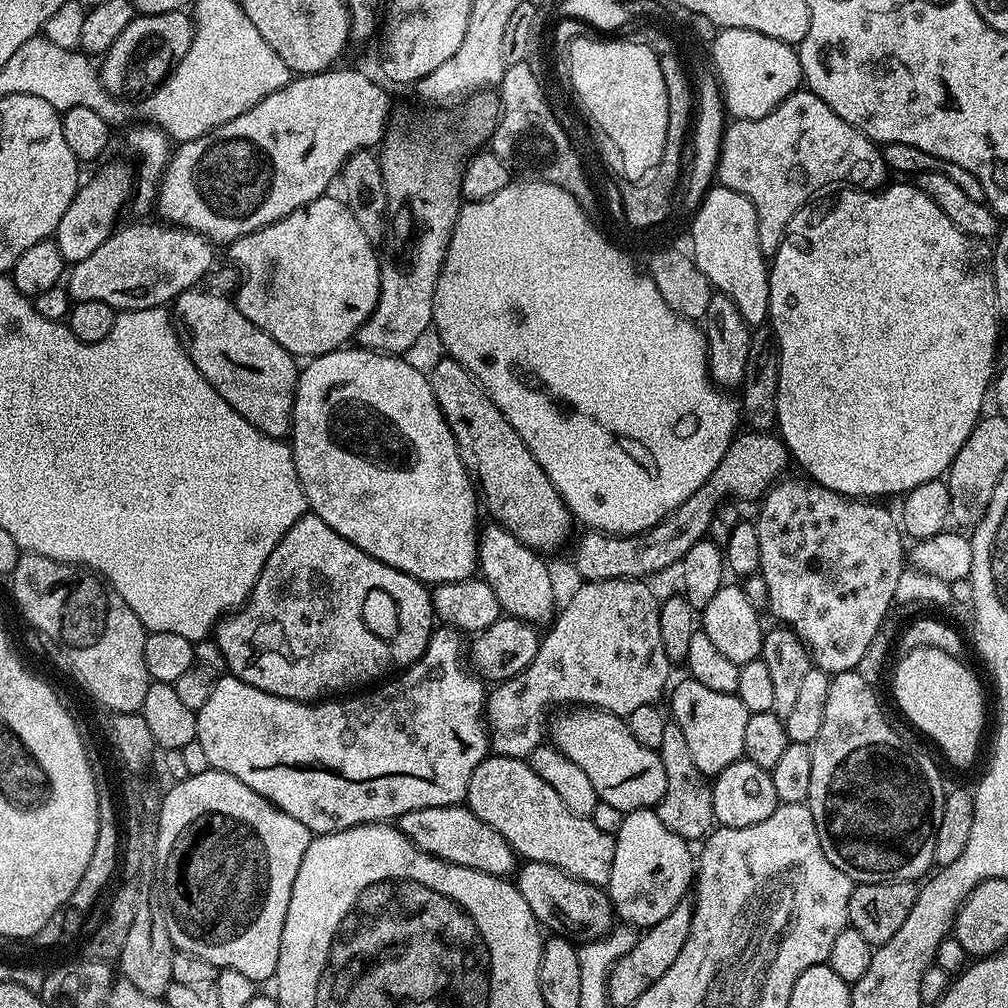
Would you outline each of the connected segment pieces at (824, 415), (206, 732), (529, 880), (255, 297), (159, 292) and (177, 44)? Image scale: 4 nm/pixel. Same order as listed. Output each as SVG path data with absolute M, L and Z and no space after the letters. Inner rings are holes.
M915 183L890 184L879 190L861 190L857 196L844 196L844 200L840 200L840 204L836 204L836 208L832 208L832 212L828 212L828 216L824 216L824 220L816 220L816 224L812 224L812 228L804 228L804 232L796 232L796 236L784 236L776 255L771 257L768 269L768 285L770 286L768 320L780 357L778 394L776 395L778 398L778 410L776 411L778 435L788 448L791 459L795 463L796 460L800 463L800 468L804 471L801 473L807 479L821 484L824 488L834 490L838 494L853 498L884 498L880 496L896 495L899 497L901 494L907 494L910 490L914 490L914 486L922 486L922 482L941 479L954 462L954 454L958 454L958 450L962 450L962 442L966 442L966 438L970 438L970 430L974 430L976 421L985 411L984 399L987 396L989 399L990 385L993 383L994 369L997 367L996 335L1000 332L1000 324L996 321L998 313L994 298L994 278L992 277L992 248L989 245L984 245L987 243L981 237L971 236L958 230L958 226L954 226L954 222L950 222L950 218L946 218L946 214L942 214L942 210L938 210L938 205L932 199L926 198L926 194L922 194L922 190L917 188Z
M447 626L437 627L433 631L424 653L413 664L409 664L407 668L403 669L397 675L400 676L397 680L389 679L384 682L389 682L389 684L381 683L376 686L381 686L381 688L373 687L368 690L373 690L373 692L365 691L363 694L356 694L351 698L332 698L327 702L301 702L278 698L274 694L266 694L246 682L242 682L236 676L224 674L224 677L209 690L204 705L195 709L195 740L201 744L203 753L206 754L209 769L230 774L234 778L238 778L238 782L246 782L246 786L250 786L250 790L266 797L271 804L276 805L286 814L290 814L290 818L298 818L298 822L302 822L302 826L306 826L314 834L341 832L359 824L392 822L410 810L464 804L468 798L470 774L474 774L474 770L484 761L485 756L489 755L490 732L486 727L486 684L466 663L466 644L465 641L463 644L460 640L463 640L461 633L456 629Z
M533 860L521 863L514 873L514 883L536 921L547 931L549 928L549 933L567 938L580 936L581 941L597 940L614 927L614 909L607 891L601 885L587 884L558 870L558 866Z
M325 194L314 202L286 214L286 218L276 220L264 228L259 228L257 232L251 232L248 236L232 241L230 245L232 260L236 263L237 270L240 271L240 289L237 290L236 296L234 295L234 303L238 310L242 310L242 314L246 314L246 318L250 318L250 322L254 322L254 326L266 330L266 334L270 334L270 338L274 338L274 342L281 344L293 356L311 358L332 352L335 348L345 347L355 337L356 331L372 317L372 311L378 302L380 293L380 260L378 255L376 256L375 250L377 249L374 247L374 243L362 234L362 228L358 226L354 214L348 209L345 201L340 198L335 200L332 194Z
M155 223L117 227L94 254L73 263L66 276L73 301L106 302L111 308L133 312L171 305L177 296L195 289L212 268L212 241L188 228Z
M187 11L153 16L136 15L122 30L114 46L104 53L98 64L100 80L108 95L117 98L143 97L153 92L168 77L177 59L188 53L192 45L194 20Z

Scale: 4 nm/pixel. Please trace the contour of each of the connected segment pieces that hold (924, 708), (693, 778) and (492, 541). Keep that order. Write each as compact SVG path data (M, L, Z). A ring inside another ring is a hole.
M919 646L913 647L913 652L908 652L896 664L896 673L892 676L892 692L896 695L896 704L900 707L900 712L921 732L924 736L929 736L938 747L944 751L944 756L956 768L968 768L976 760L976 755L980 752L980 739L984 736L984 692L980 689L980 680L951 652L943 652L937 648L921 648Z
M669 722L666 730L662 730L662 746L658 751L666 770L666 794L662 794L654 810L662 818L662 826L674 830L674 834L689 842L703 841L714 828L714 798L709 777L698 770L690 746L676 724Z
M492 522L489 525L488 529L480 532L478 572L498 597L501 613L525 620L528 624L547 625L558 611L556 584L552 581L552 572L548 569L547 562L544 561L547 559L514 538L514 534L510 534L499 524Z

